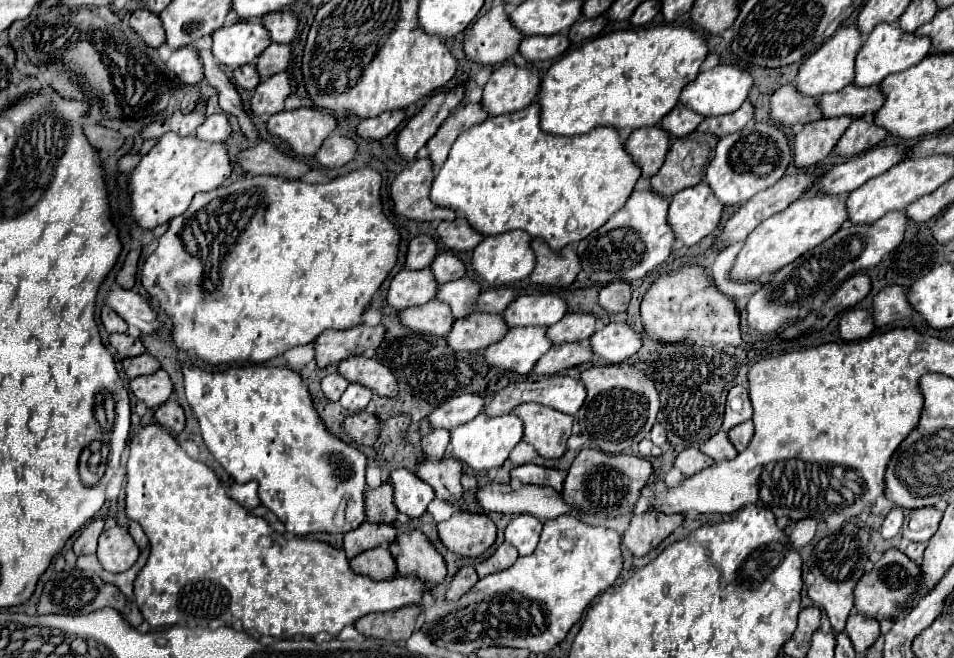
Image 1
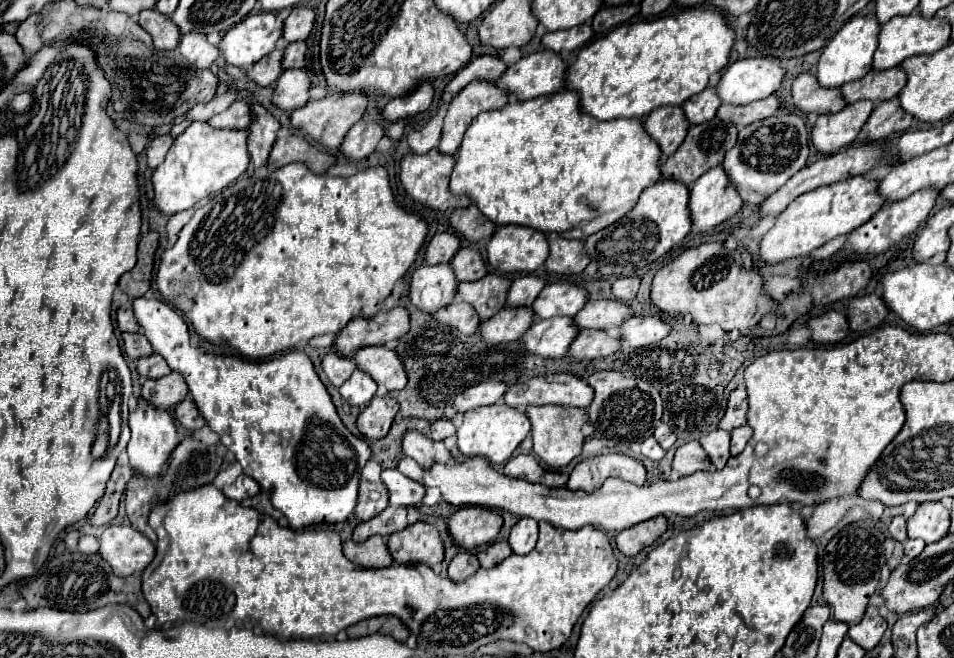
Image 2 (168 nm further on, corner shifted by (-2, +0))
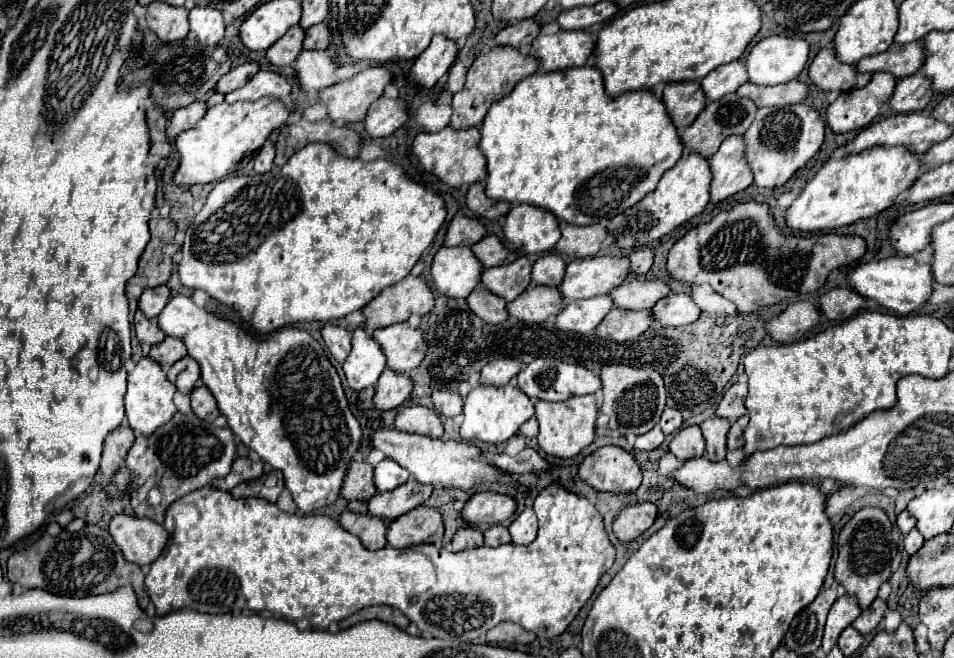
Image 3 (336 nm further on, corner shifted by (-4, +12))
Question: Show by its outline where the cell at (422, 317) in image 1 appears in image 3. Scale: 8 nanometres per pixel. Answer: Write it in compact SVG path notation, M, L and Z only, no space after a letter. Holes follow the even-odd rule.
M483 287L475 289L475 291L467 297L467 305L469 305L469 309L473 309L473 313L477 313L477 317L481 317L483 321L501 323L501 321L509 319L505 299L493 295L489 289L483 289Z

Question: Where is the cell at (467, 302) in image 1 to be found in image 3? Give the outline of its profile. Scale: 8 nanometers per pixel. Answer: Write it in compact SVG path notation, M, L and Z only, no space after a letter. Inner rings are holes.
M519 257L509 265L485 269L481 285L505 301L513 301L531 285L531 261L527 257Z

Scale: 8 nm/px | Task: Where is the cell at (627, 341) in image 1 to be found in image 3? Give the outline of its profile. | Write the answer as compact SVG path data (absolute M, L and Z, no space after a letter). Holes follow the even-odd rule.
M671 293L665 301L659 301L653 307L653 315L657 317L659 325L675 327L675 325L689 325L699 319L701 309L693 301L691 293Z

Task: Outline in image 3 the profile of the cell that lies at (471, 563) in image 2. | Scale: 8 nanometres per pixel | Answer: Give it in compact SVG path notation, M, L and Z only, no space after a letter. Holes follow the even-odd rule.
M461 527L453 537L453 551L461 551L465 547L479 547L483 543L481 529L475 527Z

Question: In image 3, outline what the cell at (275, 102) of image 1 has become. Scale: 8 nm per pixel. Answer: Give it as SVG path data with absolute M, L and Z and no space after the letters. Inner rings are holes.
M303 51L295 61L295 73L303 91L319 91L337 83L335 61L327 51Z

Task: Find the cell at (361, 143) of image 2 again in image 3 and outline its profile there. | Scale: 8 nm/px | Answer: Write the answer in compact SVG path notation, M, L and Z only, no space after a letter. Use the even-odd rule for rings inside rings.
M377 99L367 113L365 129L371 137L387 137L399 127L403 127L409 119L409 105L403 99Z

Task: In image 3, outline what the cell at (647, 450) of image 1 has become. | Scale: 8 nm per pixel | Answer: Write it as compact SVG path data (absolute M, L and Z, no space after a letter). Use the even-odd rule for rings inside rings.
M657 425L657 427L653 427L651 431L647 431L645 435L639 435L639 437L635 439L633 447L639 449L639 451L653 451L653 449L657 449L657 447L663 443L663 439L665 439L665 435L663 435L661 427Z

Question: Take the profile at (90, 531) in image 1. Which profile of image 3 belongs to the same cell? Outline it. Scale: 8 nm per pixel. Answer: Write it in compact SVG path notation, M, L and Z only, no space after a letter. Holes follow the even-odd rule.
M123 423L113 433L107 435L105 445L103 445L103 457L101 457L101 473L103 473L105 481L113 473L117 473L117 469L121 467L121 461L125 461L125 455L131 449L133 441L135 441L135 433L127 423Z

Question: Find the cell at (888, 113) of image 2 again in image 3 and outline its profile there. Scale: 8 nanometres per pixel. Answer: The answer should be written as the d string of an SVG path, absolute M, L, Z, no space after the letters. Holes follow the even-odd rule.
M913 73L905 79L899 79L895 93L887 105L895 113L923 111L933 95L935 91L931 89L931 79L925 77L923 73Z

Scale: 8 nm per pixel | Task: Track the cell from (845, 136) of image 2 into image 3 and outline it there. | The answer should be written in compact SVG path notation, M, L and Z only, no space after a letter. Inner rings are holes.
M875 73L873 79L861 87L839 95L827 109L827 123L835 133L857 131L873 123L885 101L891 99L895 89L895 75Z

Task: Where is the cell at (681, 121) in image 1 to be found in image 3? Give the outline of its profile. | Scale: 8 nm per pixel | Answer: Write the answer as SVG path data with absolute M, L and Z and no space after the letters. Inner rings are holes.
M733 61L729 65L721 65L713 69L705 79L701 79L701 87L709 101L717 101L727 93L735 93L747 81L749 81L749 75L747 75L745 63Z

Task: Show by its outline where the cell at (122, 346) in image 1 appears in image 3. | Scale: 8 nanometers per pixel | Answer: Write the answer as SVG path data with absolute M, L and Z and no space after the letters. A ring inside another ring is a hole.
M141 311L135 313L135 319L133 319L133 325L135 325L135 333L137 333L137 339L141 343L149 343L149 345L157 345L161 343L167 335L159 329L157 321L155 319L147 319Z

